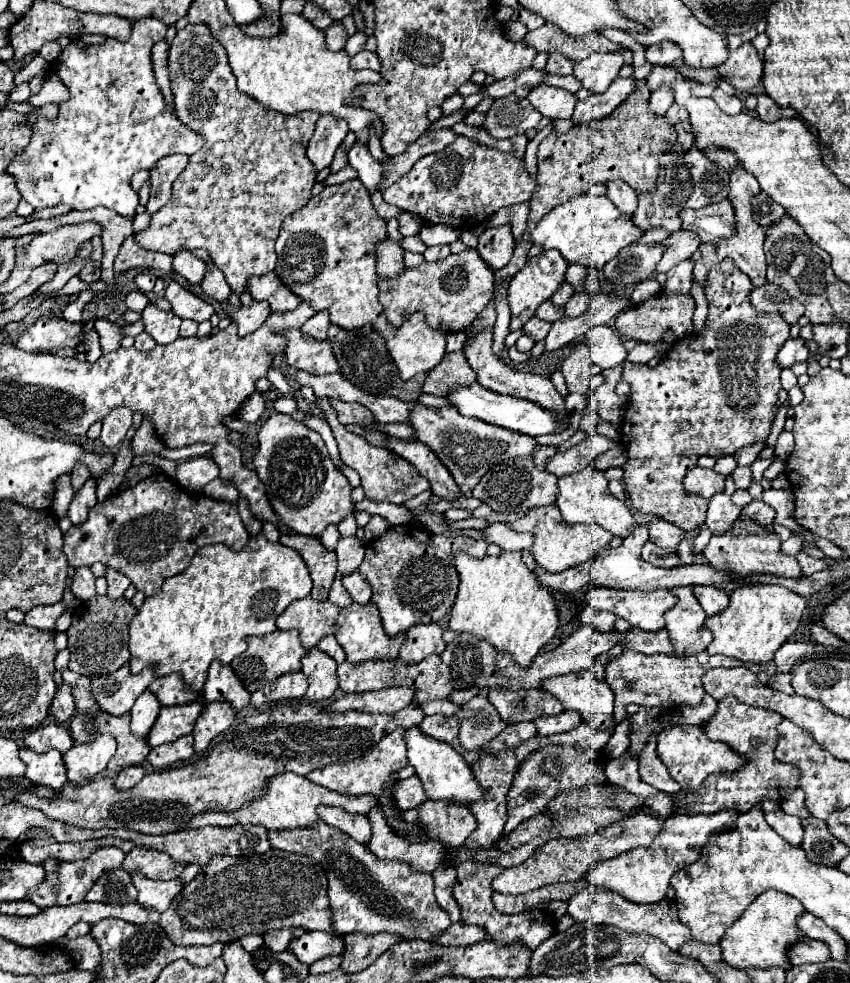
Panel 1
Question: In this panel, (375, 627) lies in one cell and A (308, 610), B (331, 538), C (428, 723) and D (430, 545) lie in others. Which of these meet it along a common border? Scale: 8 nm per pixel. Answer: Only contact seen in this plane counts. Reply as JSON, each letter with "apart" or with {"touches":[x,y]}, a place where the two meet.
{"A":{"touches":[336,621]},"B":"apart","C":"apart","D":{"touches":[381,621]}}

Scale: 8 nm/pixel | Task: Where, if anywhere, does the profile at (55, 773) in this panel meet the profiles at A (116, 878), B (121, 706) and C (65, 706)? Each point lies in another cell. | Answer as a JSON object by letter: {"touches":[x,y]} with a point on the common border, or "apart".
{"A":"apart","B":"apart","C":"apart"}

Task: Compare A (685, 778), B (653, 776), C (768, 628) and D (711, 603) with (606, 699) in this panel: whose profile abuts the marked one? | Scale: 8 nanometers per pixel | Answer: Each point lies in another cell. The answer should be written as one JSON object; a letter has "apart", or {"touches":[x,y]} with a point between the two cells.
{"A":"apart","B":"apart","C":"apart","D":"apart"}

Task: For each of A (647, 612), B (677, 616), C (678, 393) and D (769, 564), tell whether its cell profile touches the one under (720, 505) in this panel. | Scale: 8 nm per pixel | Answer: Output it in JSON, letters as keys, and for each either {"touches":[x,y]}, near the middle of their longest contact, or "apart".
{"A":"apart","B":"apart","C":{"touches":[706,511]},"D":{"touches":[729,528]}}

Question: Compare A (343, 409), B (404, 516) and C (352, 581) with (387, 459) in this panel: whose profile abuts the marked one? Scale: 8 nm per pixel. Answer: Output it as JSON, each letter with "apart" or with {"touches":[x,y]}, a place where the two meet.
{"A":{"touches":[336,413]},"B":{"touches":[383,501]},"C":"apart"}

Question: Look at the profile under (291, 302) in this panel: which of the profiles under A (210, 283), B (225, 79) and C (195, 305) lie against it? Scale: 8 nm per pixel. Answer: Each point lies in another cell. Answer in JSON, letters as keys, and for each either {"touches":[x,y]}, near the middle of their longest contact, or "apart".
{"A":"apart","B":{"touches":[257,275]},"C":"apart"}

